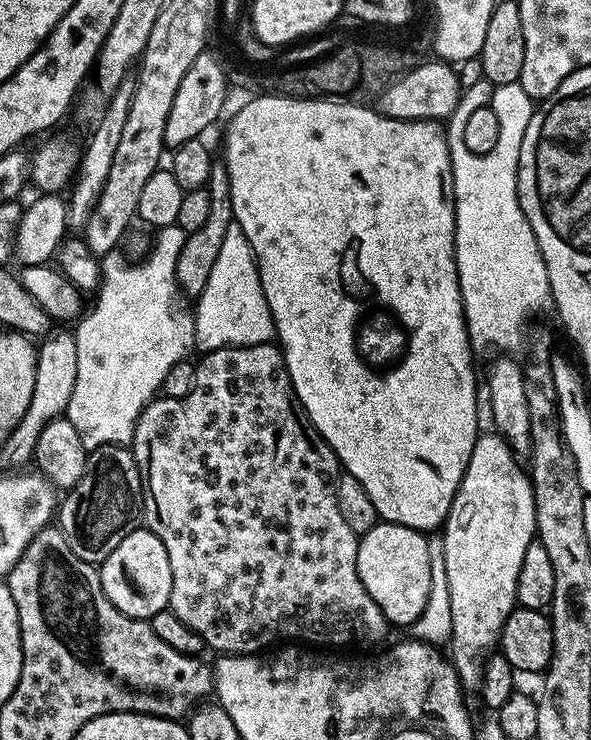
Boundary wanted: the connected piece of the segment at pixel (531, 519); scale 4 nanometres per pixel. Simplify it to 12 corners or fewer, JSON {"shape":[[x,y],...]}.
{"shape":[[495,431],[442,525],[465,690],[518,606],[536,499]]}

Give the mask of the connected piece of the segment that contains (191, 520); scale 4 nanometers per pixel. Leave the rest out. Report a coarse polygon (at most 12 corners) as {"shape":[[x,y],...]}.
{"shape":[[269,342],[130,445],[216,654],[382,643],[342,471]]}

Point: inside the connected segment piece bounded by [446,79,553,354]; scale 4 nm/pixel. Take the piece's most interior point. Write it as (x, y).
(503, 279)

